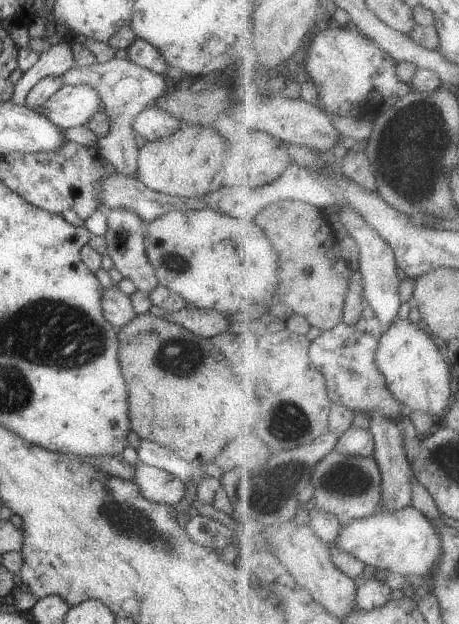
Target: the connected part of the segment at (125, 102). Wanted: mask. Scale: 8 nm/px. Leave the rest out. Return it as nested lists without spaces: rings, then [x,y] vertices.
[[[114,57],[108,62],[92,64],[91,66],[77,66],[62,75],[64,85],[90,85],[98,91],[103,102],[102,110],[111,118],[111,128],[105,137],[96,143],[98,152],[104,160],[108,160],[115,171],[138,179],[138,154],[141,141],[134,135],[133,121],[135,116],[146,107],[154,106],[158,98],[171,90],[173,82],[164,75],[138,66],[130,59]]]

